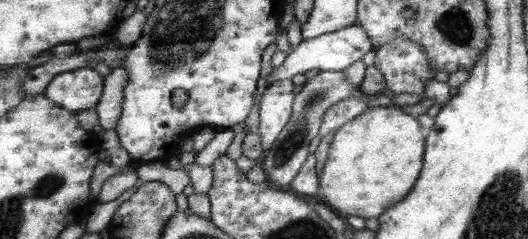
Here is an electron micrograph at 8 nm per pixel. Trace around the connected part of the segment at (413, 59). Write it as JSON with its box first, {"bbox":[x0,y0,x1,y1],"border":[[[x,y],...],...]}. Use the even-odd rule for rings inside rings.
{"bbox":[373,38,434,98],"border":[[[397,38],[377,48],[373,65],[379,70],[381,79],[386,83],[387,89],[400,94],[418,94],[423,98],[423,86],[427,80],[433,79],[434,72],[430,70],[427,58],[422,49],[415,43],[405,38]]]}

